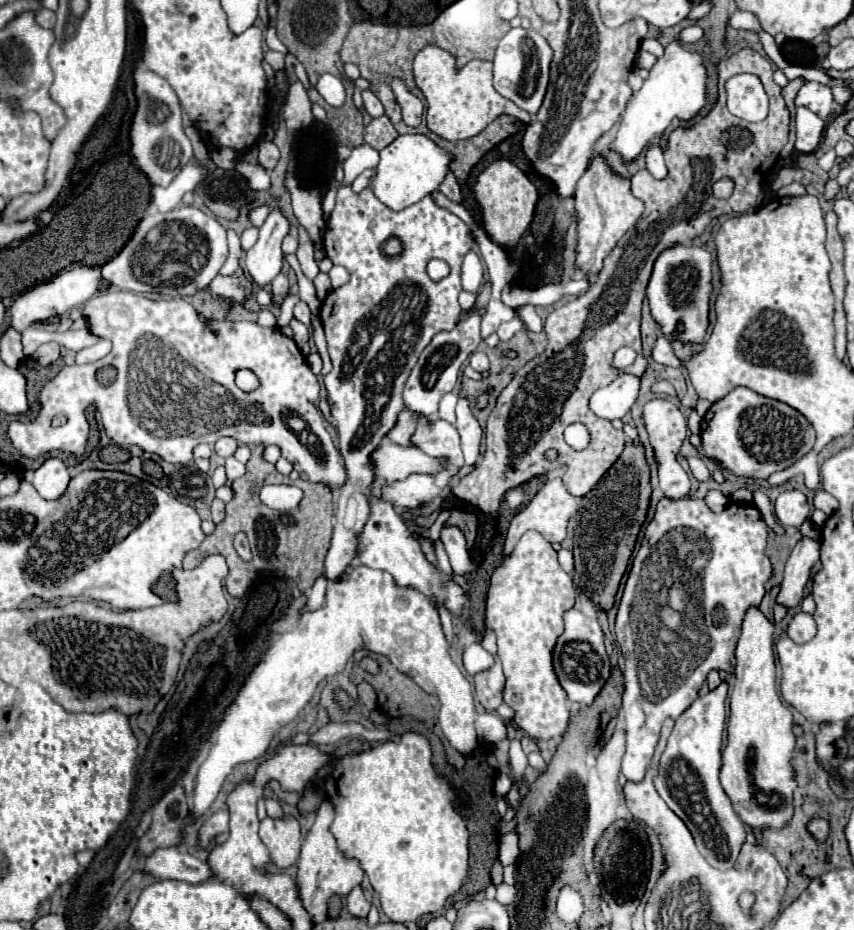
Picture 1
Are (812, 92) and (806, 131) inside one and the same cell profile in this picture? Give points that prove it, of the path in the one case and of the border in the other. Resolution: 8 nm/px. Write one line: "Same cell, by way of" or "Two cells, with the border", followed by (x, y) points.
Two cells, with the border (797, 107), (804, 106), (805, 108), (808, 108), (809, 110), (815, 112), (817, 116), (820, 116), (823, 120), (826, 120), (827, 122)

